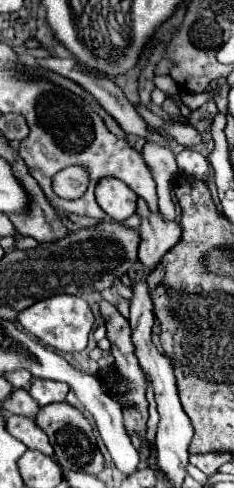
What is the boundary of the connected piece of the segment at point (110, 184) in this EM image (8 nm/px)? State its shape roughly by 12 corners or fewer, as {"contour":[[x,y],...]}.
{"contour":[[119,179],[95,187],[99,207],[115,221],[131,217],[137,195]]}

